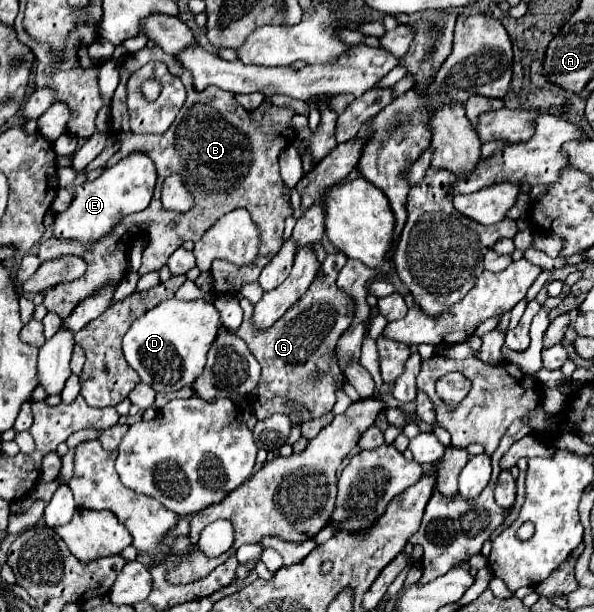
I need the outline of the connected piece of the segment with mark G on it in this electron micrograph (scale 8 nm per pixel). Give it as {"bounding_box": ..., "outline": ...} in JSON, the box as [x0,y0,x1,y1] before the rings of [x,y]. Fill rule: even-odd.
{"bounding_box":[236,253,356,423],"outline":[[[344,253],[328,255],[322,263],[322,277],[312,283],[312,287],[302,295],[298,303],[294,303],[282,319],[278,319],[270,329],[256,331],[250,321],[250,311],[254,311],[254,305],[250,301],[242,301],[244,309],[244,323],[236,331],[250,347],[252,355],[262,365],[262,377],[256,387],[256,391],[250,393],[250,401],[254,407],[256,417],[270,417],[274,413],[290,415],[290,419],[296,423],[296,415],[290,411],[286,401],[294,401],[298,407],[304,407],[312,419],[322,417],[332,411],[336,403],[336,391],[344,387],[346,379],[339,369],[336,359],[330,362],[330,369],[318,383],[312,383],[310,371],[316,367],[316,361],[322,357],[322,353],[336,349],[338,337],[350,327],[356,303],[350,295],[338,289],[336,277],[340,269],[346,265],[348,257]]]}

